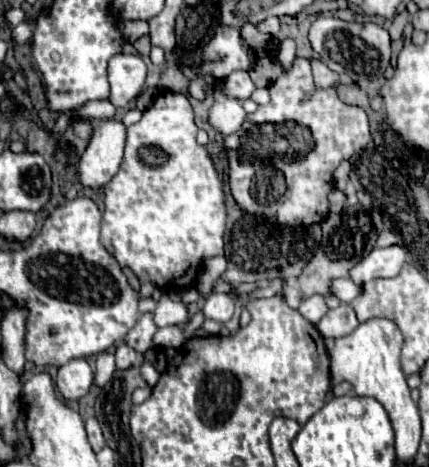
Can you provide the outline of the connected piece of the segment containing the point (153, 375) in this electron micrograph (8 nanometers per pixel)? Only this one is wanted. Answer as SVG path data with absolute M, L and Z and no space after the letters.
M146 360L142 362L140 374L150 387L154 387L160 377L160 373Z

